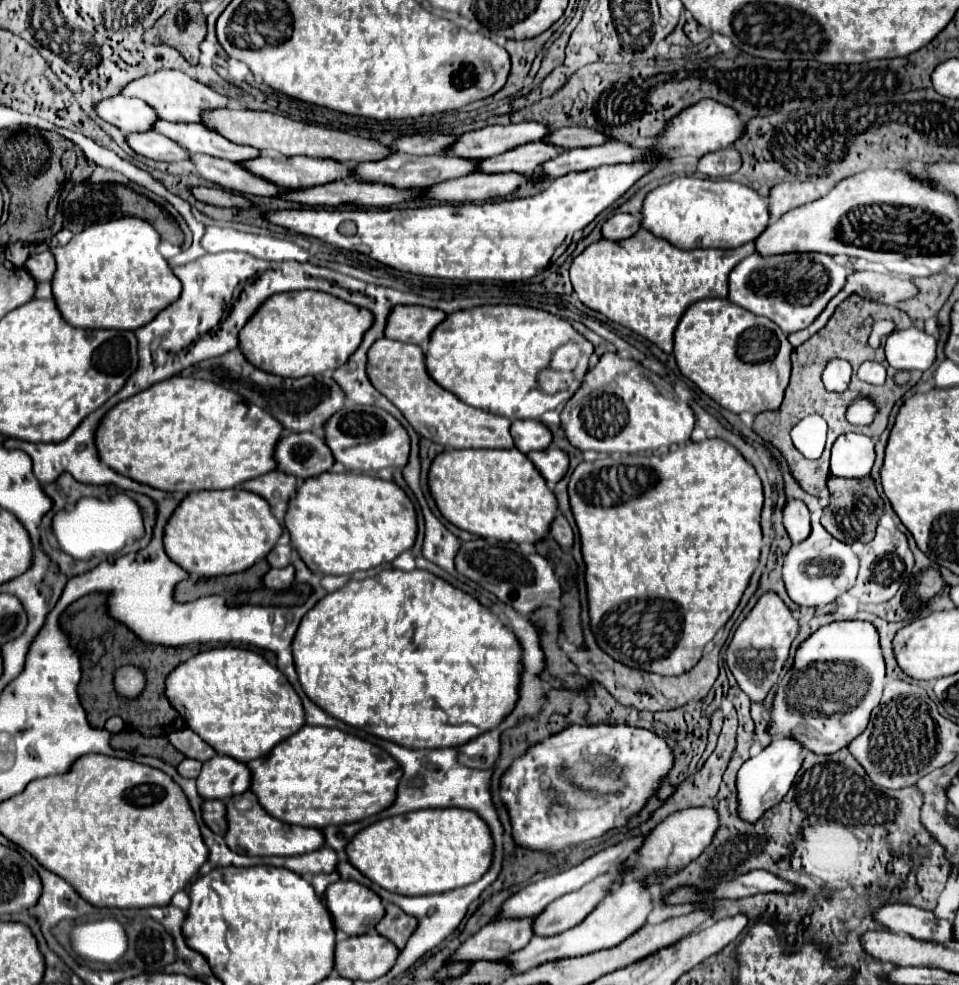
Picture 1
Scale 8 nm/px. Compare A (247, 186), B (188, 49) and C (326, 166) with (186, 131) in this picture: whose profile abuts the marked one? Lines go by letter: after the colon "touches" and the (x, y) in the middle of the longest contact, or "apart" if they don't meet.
A: touches (218, 157)
B: apart
C: touches (253, 158)

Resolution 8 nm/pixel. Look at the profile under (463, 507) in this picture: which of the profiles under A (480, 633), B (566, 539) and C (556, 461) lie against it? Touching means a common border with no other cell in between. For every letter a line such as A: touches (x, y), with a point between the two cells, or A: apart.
A: apart
B: touches (552, 521)
C: touches (538, 471)

